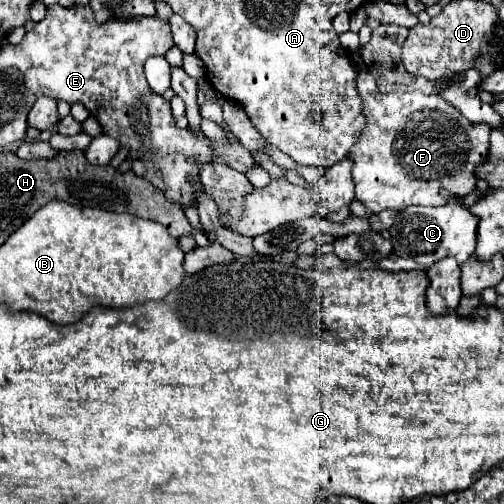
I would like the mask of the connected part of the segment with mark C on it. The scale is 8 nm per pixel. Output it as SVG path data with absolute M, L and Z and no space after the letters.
M454 200L442 208L410 206L398 214L394 228L390 230L394 254L412 258L422 268L430 268L432 264L446 256L454 256L458 264L464 264L474 254L476 226L478 220L462 206L462 200Z

